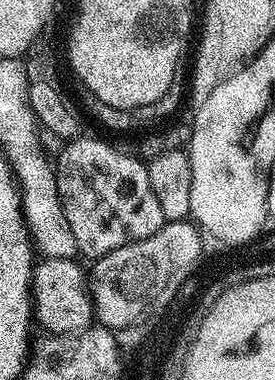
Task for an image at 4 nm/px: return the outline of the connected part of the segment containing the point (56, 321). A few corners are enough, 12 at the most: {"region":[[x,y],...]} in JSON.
{"region":[[80,261],[33,268],[31,314],[46,335],[94,325]]}

